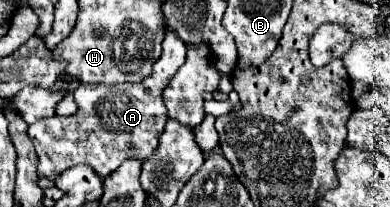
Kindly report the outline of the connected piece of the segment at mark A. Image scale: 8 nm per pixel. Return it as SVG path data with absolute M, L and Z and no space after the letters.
M167 32L163 40L163 54L155 62L151 76L143 78L139 84L81 84L75 90L75 102L79 104L77 114L41 118L39 122L31 124L29 138L33 140L39 156L39 176L55 180L63 170L69 170L77 164L87 164L95 170L95 174L105 178L129 156L137 156L141 162L147 160L159 146L159 136L169 120L161 94L167 82L183 66L186 54L187 46L173 32Z

